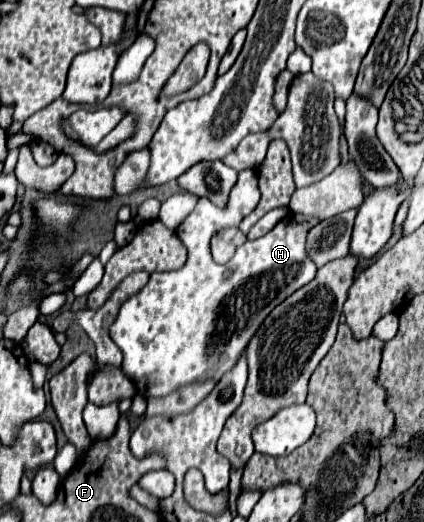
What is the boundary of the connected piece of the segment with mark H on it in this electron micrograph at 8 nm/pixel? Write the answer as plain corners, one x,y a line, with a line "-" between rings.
254,170
238,174
226,208
200,198
194,212
176,228
178,238
188,250
186,264
172,272
150,274
148,284
120,306
108,332
124,352
124,374
132,378
136,390
146,398
166,396
192,382
218,380
236,364
258,324
262,324
272,308
314,280
318,268
306,252
306,236
320,220
304,214
286,216
262,238
246,240
226,264
212,260
212,232
216,234
224,226
238,226
256,208
258,200
260,190

